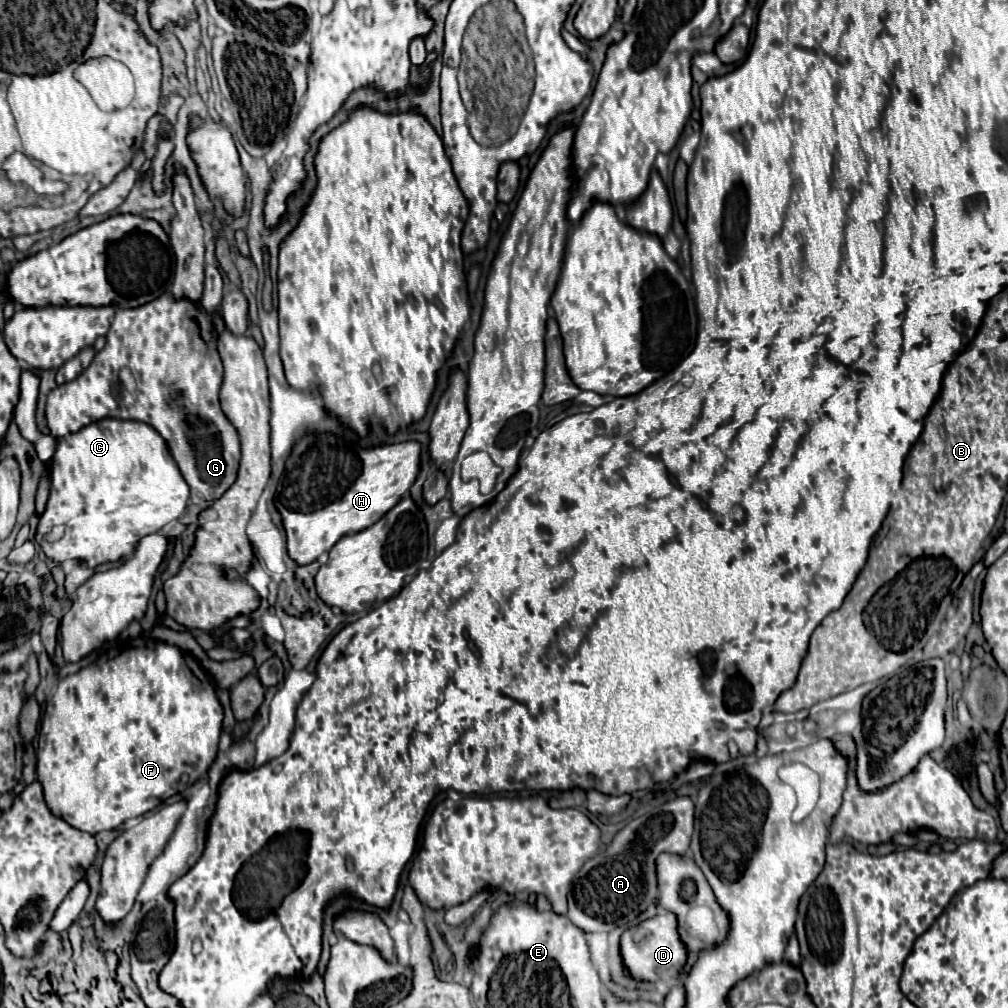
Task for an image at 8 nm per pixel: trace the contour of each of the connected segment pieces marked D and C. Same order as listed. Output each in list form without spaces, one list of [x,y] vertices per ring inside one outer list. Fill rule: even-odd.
[[[666,912],[666,914],[654,916],[654,918],[650,918],[650,920],[644,920],[642,926],[644,926],[646,930],[650,930],[650,936],[646,936],[646,938],[640,940],[640,942],[634,940],[632,930],[626,930],[626,932],[622,934],[620,952],[622,952],[622,958],[624,958],[626,970],[628,970],[634,978],[650,980],[650,982],[676,978],[676,976],[682,972],[682,968],[686,966],[686,960],[688,960],[686,944],[680,940],[680,934],[678,934],[678,918],[676,918],[676,914]]]
[[[102,418],[78,430],[76,434],[68,434],[68,462],[64,472],[54,472],[52,494],[48,498],[46,510],[40,518],[36,540],[42,546],[44,554],[56,564],[76,558],[84,560],[90,568],[104,562],[118,562],[120,558],[134,552],[138,540],[142,536],[158,532],[172,520],[178,520],[188,504],[188,488],[182,480],[166,442],[154,428],[138,420],[118,420],[118,418]],[[64,524],[66,532],[60,542],[48,542],[44,536],[52,532],[54,526]]]

